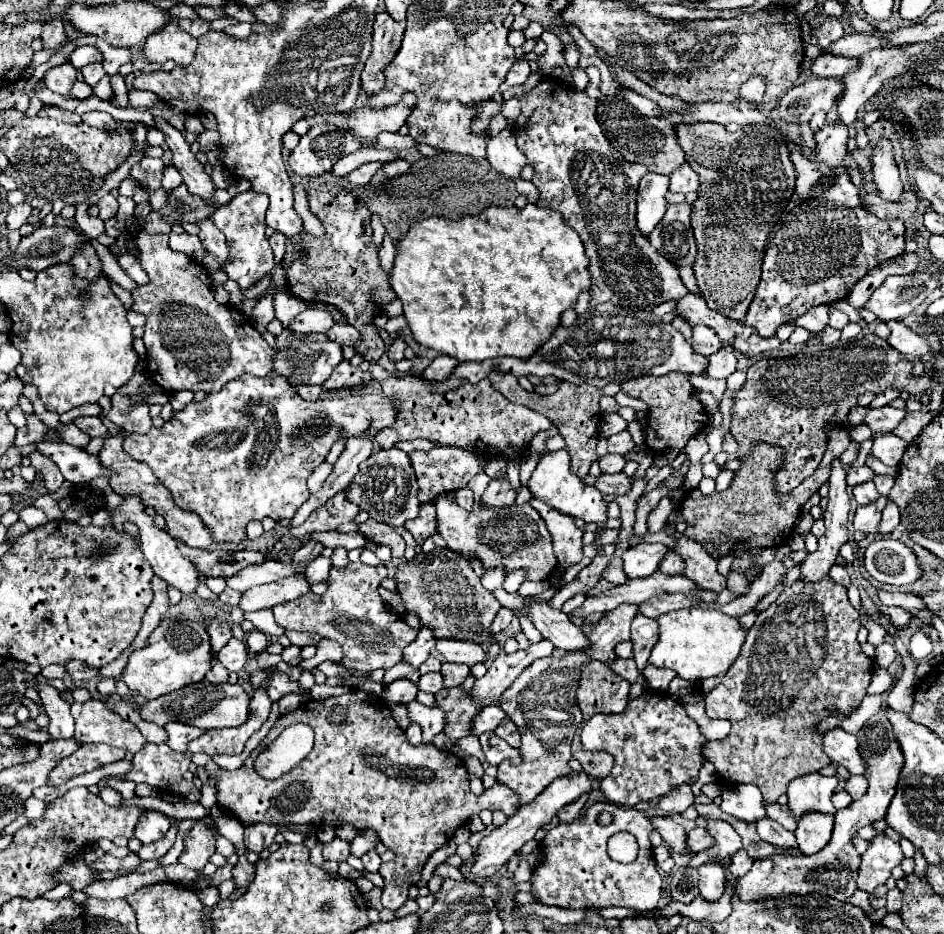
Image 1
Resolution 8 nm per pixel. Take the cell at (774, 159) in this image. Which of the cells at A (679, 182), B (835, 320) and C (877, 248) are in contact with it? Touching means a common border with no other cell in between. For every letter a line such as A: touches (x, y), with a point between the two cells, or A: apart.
A: touches (696, 173)
B: apart
C: touches (763, 259)

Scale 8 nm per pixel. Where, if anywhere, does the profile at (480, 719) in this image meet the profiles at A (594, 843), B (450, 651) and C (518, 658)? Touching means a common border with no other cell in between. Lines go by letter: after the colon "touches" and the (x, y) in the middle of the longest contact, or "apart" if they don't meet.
A: apart
B: apart
C: touches (489, 705)

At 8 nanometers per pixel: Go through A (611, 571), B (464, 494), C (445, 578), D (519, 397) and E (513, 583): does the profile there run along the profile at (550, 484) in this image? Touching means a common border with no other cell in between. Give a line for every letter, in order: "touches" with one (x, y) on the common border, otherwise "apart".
A: apart
B: apart
C: apart
D: touches (569, 465)
E: apart

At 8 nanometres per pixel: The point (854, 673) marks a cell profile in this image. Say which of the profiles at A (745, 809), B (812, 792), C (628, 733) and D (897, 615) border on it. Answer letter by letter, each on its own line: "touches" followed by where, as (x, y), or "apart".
A: touches (748, 783)
B: touches (797, 777)
C: touches (701, 751)
D: apart

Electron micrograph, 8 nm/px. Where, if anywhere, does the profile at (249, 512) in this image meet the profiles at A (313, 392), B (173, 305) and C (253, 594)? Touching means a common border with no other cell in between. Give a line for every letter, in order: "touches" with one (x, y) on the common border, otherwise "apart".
A: touches (302, 398)
B: touches (238, 376)
C: apart

